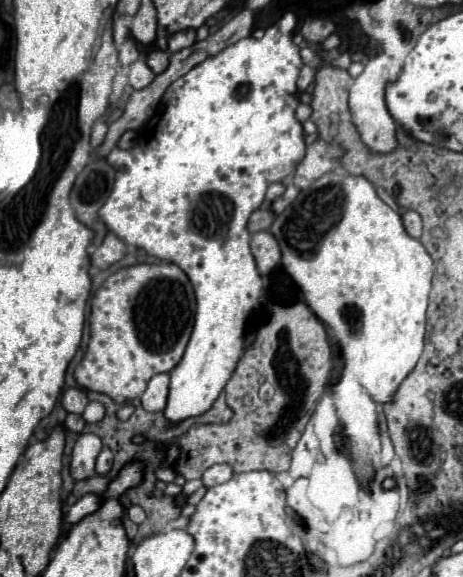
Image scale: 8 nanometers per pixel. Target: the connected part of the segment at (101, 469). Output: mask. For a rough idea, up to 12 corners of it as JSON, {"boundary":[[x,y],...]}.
{"boundary":[[102,449],[96,459],[96,473],[106,475],[112,469],[112,451]]}

